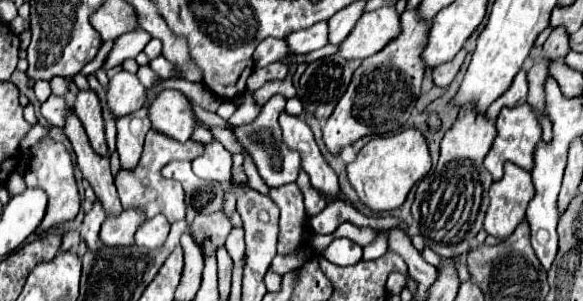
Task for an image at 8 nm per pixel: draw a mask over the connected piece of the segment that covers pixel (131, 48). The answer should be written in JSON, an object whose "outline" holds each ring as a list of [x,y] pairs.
{"outline":[[[142,29],[118,37],[114,41],[116,47],[112,47],[112,51],[108,53],[102,69],[108,71],[108,69],[112,69],[114,65],[120,65],[124,59],[130,59],[130,57],[134,59],[134,57],[146,47],[148,41],[150,41],[150,35],[148,35],[148,32],[142,31]]]}

